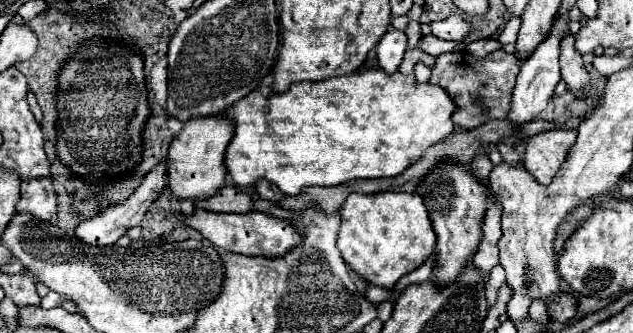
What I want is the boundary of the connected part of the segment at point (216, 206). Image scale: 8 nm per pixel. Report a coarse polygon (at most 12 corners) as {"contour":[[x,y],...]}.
{"contour":[[235,187],[219,193],[197,207],[213,213],[251,213],[253,199]]}

